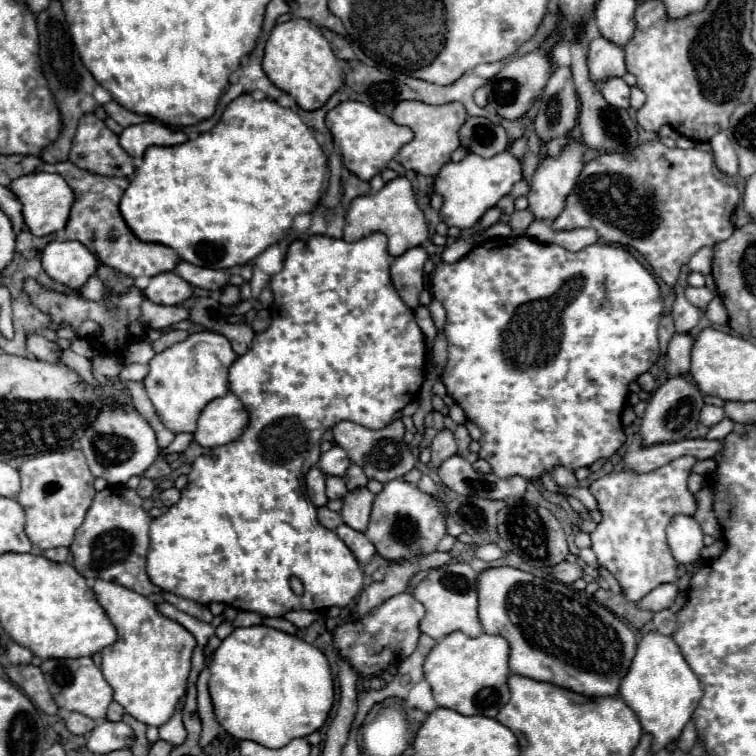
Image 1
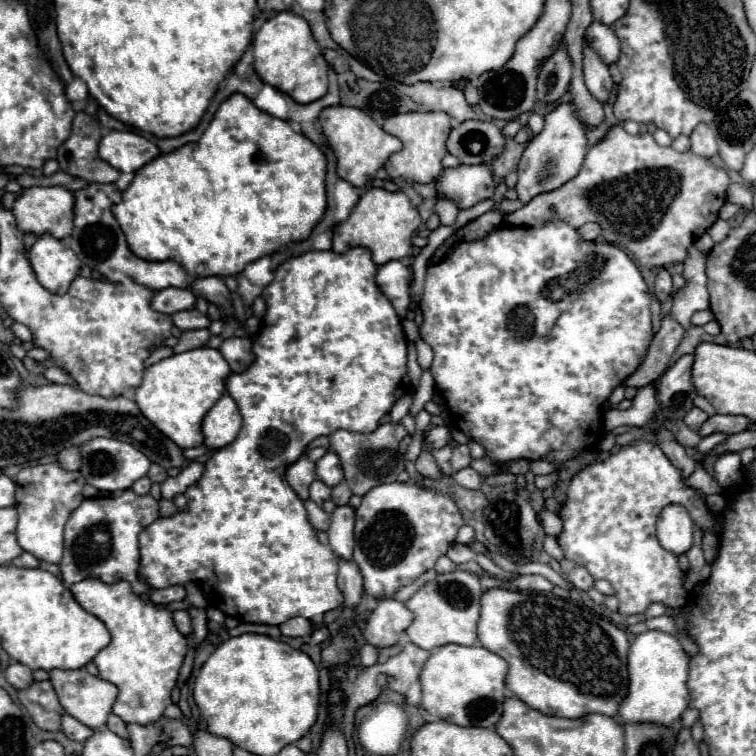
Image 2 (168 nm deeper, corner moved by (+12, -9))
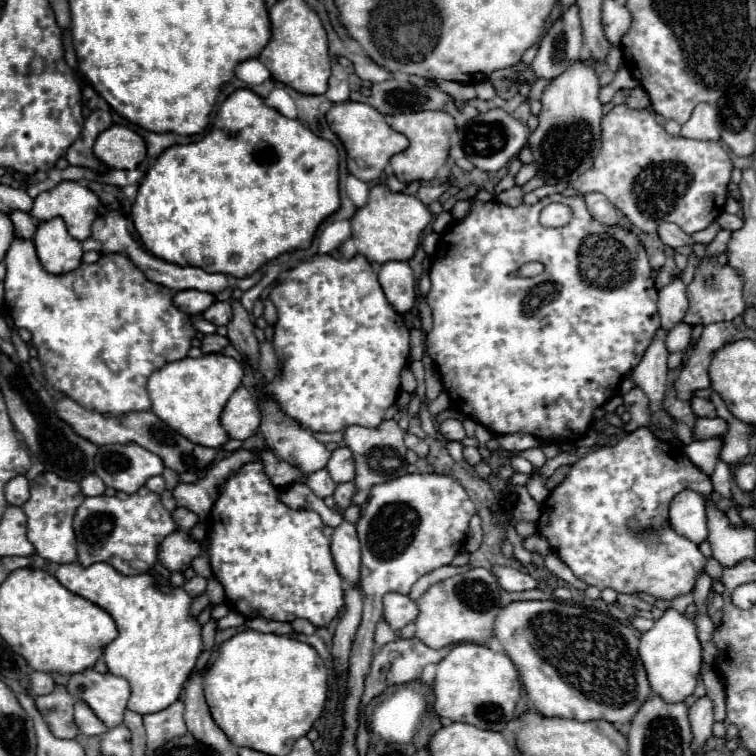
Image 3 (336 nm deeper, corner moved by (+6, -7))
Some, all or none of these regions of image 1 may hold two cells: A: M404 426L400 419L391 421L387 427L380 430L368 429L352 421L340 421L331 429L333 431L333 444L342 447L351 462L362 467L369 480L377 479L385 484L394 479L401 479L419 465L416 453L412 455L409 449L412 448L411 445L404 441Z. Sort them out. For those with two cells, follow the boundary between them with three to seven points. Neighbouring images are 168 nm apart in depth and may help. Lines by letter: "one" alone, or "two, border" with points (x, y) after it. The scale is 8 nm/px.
A: one

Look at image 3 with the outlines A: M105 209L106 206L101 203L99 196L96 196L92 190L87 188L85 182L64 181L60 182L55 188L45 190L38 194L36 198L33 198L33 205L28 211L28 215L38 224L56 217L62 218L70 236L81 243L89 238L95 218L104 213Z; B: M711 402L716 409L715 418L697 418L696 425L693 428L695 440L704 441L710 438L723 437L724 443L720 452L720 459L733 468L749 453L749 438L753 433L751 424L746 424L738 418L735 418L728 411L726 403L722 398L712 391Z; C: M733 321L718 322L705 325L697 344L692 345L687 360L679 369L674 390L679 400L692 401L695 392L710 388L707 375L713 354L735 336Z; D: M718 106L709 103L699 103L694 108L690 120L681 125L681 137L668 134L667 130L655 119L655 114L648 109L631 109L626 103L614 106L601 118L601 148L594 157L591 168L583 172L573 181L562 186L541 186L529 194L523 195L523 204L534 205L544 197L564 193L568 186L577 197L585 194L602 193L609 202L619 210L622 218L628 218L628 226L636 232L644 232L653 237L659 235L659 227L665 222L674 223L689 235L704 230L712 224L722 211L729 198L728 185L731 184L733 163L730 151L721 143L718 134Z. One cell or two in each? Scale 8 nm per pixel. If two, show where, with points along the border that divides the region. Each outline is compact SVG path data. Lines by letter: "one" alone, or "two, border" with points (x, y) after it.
A: one
B: two, border (716, 415), (722, 417), (727, 422), (727, 431), (723, 436)
C: one
D: two, border (681, 137), (701, 139), (720, 141)

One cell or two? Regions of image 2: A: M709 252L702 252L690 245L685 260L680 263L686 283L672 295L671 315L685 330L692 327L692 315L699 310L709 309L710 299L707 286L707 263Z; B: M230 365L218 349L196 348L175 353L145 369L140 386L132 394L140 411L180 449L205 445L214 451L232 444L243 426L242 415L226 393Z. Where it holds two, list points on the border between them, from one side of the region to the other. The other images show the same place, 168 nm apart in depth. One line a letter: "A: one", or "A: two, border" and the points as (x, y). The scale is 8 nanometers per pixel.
A: one
B: two, border (225, 392), (203, 416), (201, 424), (203, 444)

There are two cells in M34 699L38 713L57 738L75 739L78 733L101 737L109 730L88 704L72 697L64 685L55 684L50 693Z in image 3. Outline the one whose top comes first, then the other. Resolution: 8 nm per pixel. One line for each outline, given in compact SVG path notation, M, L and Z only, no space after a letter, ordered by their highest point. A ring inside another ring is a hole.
M55 684L48 694L34 696L35 706L42 715L48 729L61 739L75 739L79 733L73 716L75 697L64 685Z
M77 699L75 701L73 716L79 733L84 734L84 736L101 737L102 734L109 730L105 723L98 719L97 714L94 714L94 711L88 707L88 704L85 704L82 700Z

